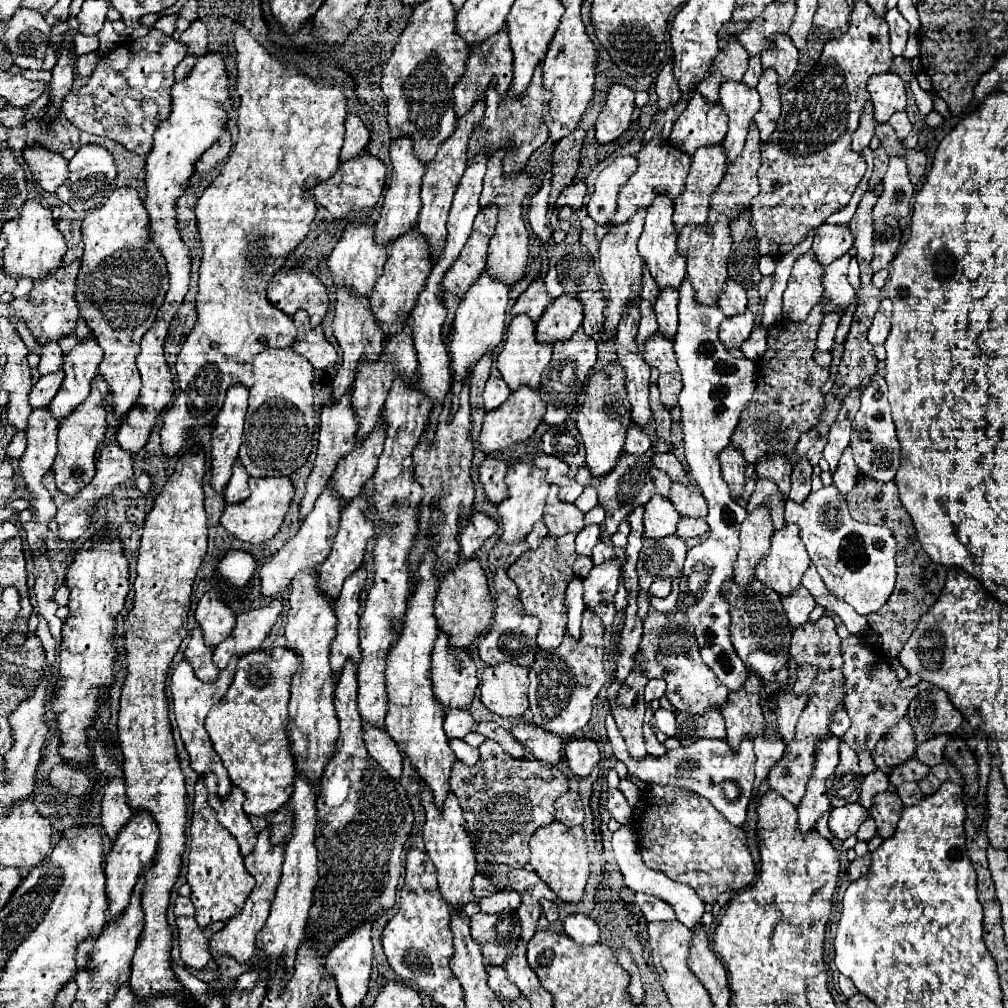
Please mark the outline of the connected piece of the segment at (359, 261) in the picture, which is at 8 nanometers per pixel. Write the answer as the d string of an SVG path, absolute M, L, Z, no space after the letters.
M347 223L339 243L335 245L329 257L329 269L335 277L335 283L345 283L353 289L355 295L369 297L377 277L383 273L387 261L387 245L375 241L375 225L369 223Z

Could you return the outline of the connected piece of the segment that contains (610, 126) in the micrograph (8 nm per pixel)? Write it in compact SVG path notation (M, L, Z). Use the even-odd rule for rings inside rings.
M613 85L607 93L607 103L601 109L595 123L595 137L599 145L615 141L631 125L631 113L635 109L635 93L625 85Z

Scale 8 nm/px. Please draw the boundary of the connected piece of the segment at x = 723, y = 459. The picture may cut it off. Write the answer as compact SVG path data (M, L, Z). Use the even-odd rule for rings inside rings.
M729 445L727 449L723 449L723 453L719 453L719 465L721 465L723 479L727 481L731 493L735 497L741 497L741 493L745 489L745 459L743 459L743 455L737 449L733 449L733 445Z

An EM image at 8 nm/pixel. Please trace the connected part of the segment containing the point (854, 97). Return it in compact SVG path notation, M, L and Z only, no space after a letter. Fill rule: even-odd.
M855 1L849 29L839 39L829 41L823 47L819 61L803 77L803 81L781 95L781 117L777 121L777 129L761 147L761 167L757 171L761 191L751 203L751 225L757 231L761 255L781 257L783 253L791 251L811 231L811 227L819 227L831 213L849 203L867 169L863 155L851 149L851 135L859 125L865 103L869 101L865 85L869 77L887 73L891 61L893 55L889 51L887 21L875 17L875 11L865 1Z

